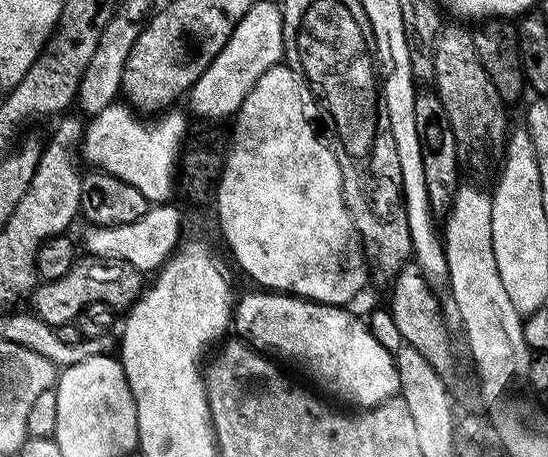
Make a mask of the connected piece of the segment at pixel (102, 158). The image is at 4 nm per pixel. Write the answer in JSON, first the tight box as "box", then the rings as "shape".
{"box":[79,103,185,203],"shape":[[[114,103],[103,107],[99,115],[88,118],[85,136],[81,139],[79,153],[90,161],[94,170],[110,173],[131,187],[139,187],[151,203],[165,203],[175,193],[175,182],[179,177],[179,158],[185,141],[184,112],[165,111],[154,116],[148,125],[128,104]]]}

